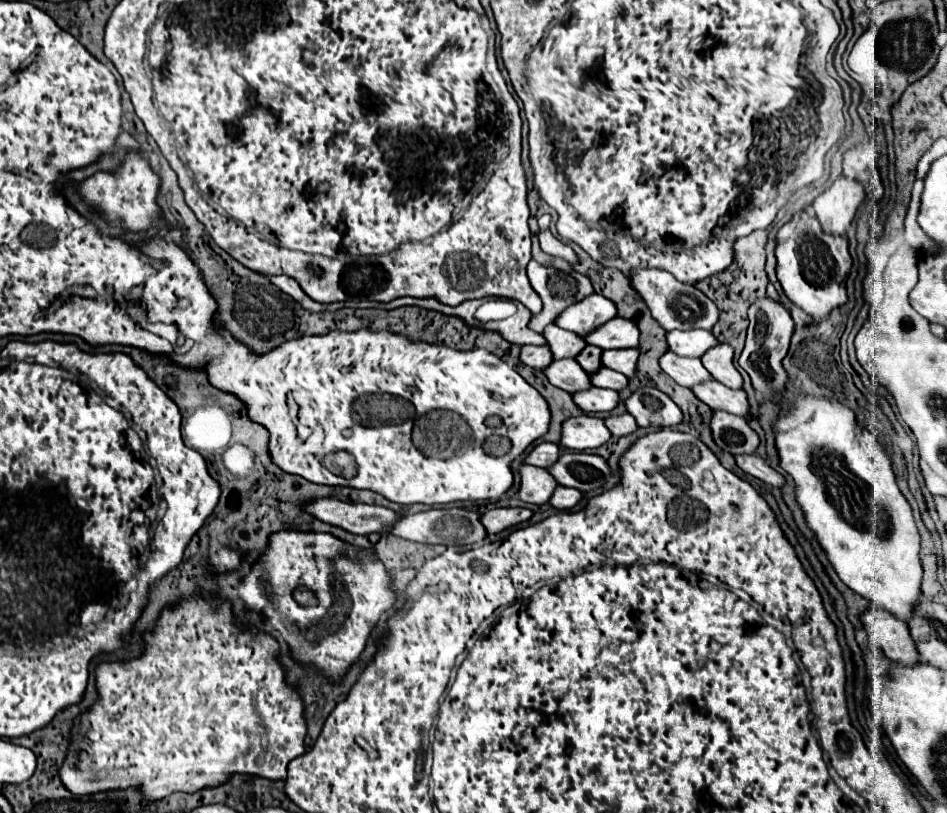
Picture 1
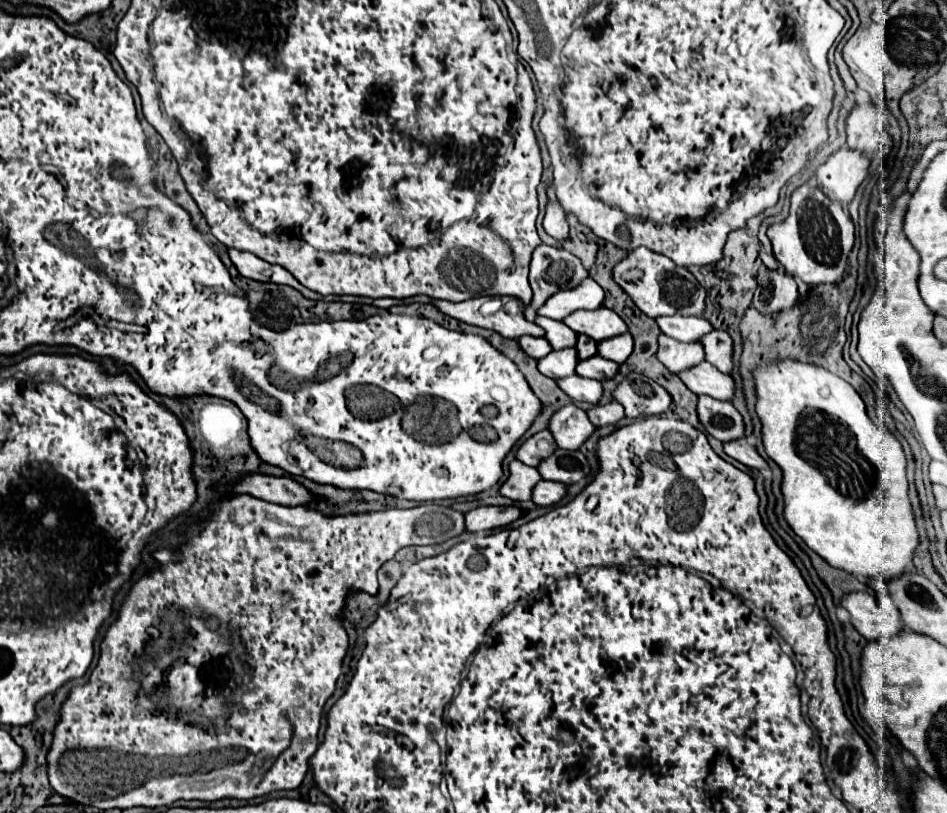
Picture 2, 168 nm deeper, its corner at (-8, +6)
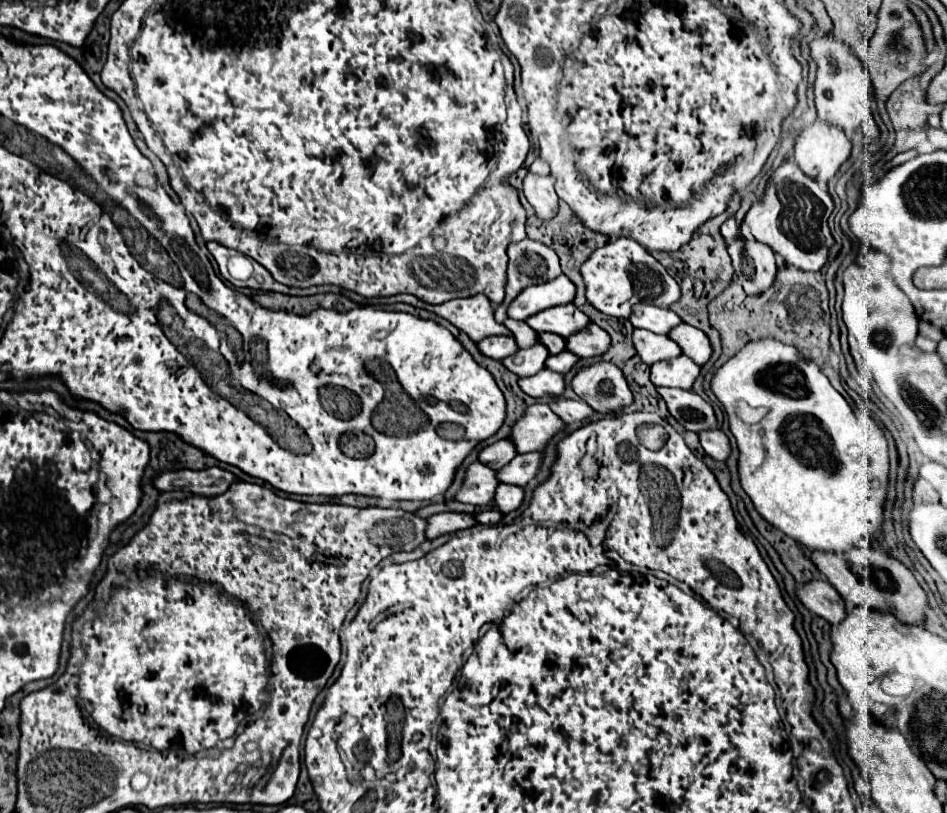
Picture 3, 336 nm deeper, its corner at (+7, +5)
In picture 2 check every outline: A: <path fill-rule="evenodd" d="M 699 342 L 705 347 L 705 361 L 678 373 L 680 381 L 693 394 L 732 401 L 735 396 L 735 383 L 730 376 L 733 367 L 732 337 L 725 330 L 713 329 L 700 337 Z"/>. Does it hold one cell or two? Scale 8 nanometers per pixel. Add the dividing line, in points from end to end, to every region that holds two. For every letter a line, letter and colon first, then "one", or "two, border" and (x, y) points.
A: two, border (705, 361), (709, 361), (729, 375)

